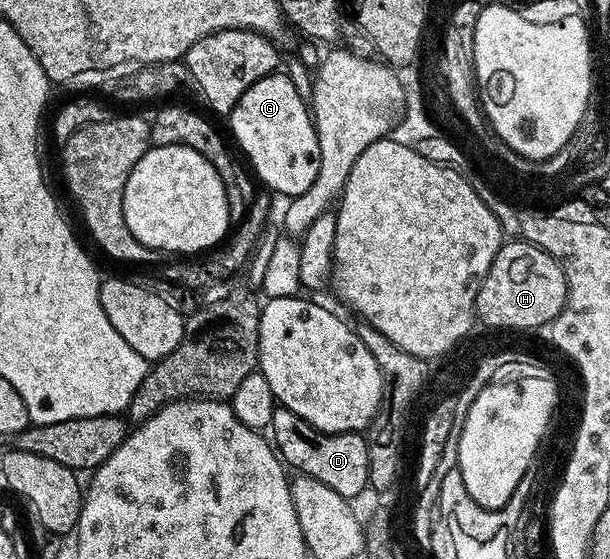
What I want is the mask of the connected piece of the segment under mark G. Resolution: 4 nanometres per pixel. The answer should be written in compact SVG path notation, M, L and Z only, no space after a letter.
M283 74L260 78L230 111L230 132L238 139L254 172L271 193L283 192L286 198L305 193L316 181L318 155L317 130L307 101L302 101L298 88Z

